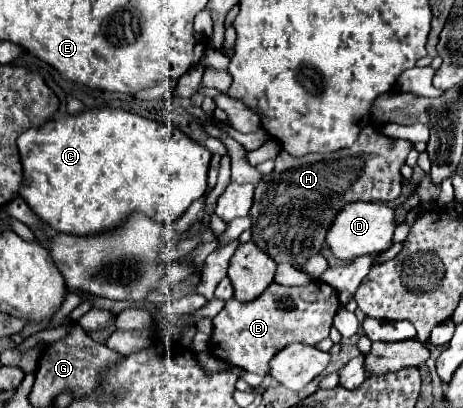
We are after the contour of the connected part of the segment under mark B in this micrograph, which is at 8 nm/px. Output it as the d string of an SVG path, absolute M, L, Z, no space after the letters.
M313 281L305 287L271 283L257 299L249 303L241 303L237 299L229 299L225 303L225 307L213 319L209 351L221 361L265 377L269 375L269 361L275 357L275 353L279 353L279 349L291 343L317 345L321 339L329 337L329 329L339 307L341 303L337 291L323 281Z

